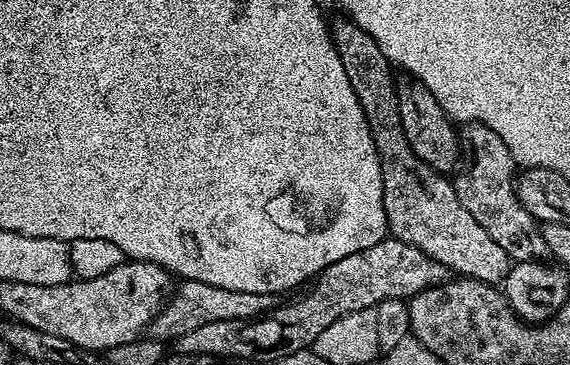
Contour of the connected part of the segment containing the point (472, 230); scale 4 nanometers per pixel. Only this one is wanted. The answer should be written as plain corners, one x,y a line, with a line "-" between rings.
351,19
333,25
331,32
336,49
343,59
343,67
351,87
365,112
371,135
375,139
383,175
383,207
387,211
389,233
403,243
419,247
432,261
444,265
446,270
462,278
473,278
496,286
509,274
507,251
479,227
471,211
459,203
452,180
437,172
415,155
399,123
398,86
393,83
389,60
371,35
367,35

